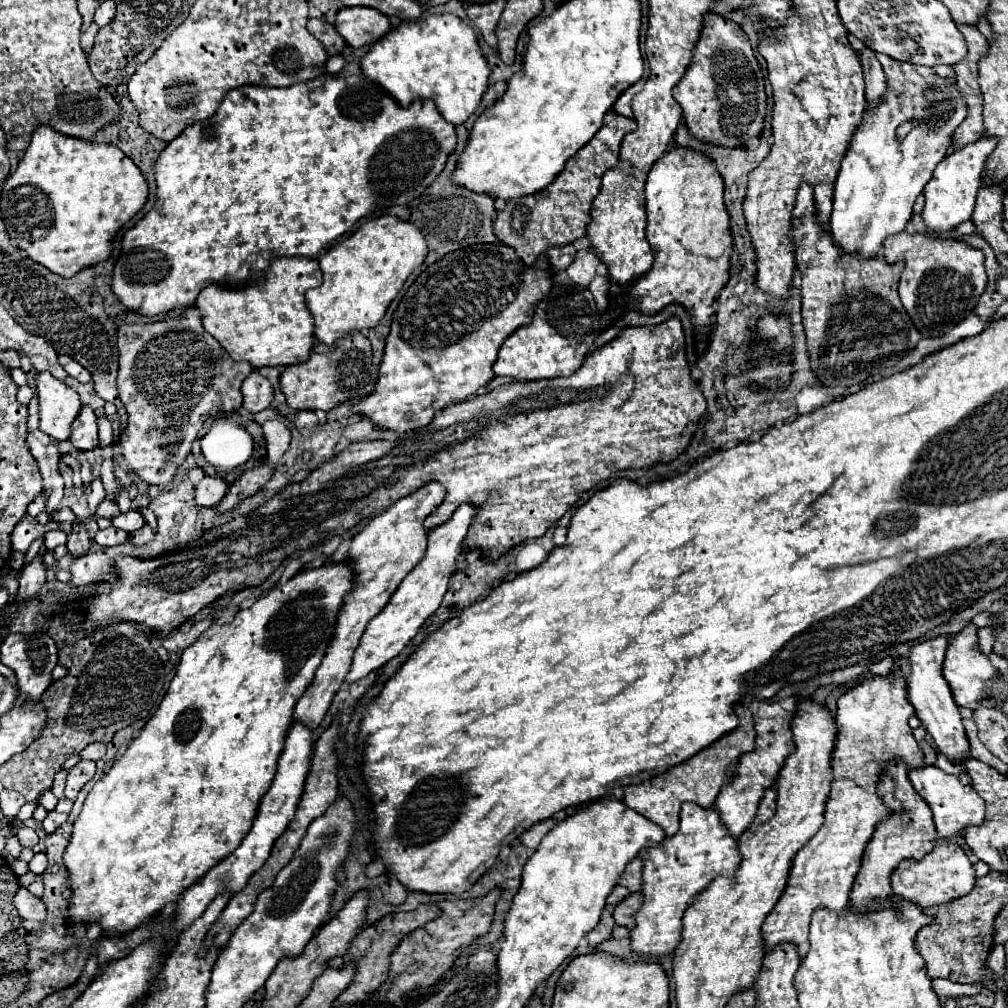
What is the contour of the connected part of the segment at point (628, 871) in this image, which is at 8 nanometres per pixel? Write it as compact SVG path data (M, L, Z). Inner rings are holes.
M639 858L631 860L631 862L627 864L627 868L625 868L625 872L621 874L621 878L619 878L619 884L621 884L621 886L625 886L625 888L629 888L631 892L637 892L637 890L641 890L641 884L643 884L641 870L643 870L643 862L641 862Z

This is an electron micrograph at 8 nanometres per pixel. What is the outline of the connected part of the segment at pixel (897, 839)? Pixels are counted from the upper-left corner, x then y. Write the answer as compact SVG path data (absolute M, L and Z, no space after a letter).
M897 760L895 764L889 764L885 770L887 772L883 772L883 778L879 780L879 796L893 810L893 816L875 828L875 834L865 848L861 868L855 876L855 882L853 882L851 894L849 894L849 908L859 914L879 910L879 908L883 908L885 902L891 902L895 898L893 888L889 884L891 872L899 866L901 860L907 860L907 858L921 860L937 844L935 842L937 832L935 832L931 810L929 810L927 802L911 786L905 764L901 760Z

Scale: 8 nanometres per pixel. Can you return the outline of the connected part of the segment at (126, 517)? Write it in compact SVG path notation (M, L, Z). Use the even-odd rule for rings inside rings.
M129 510L129 512L125 512L125 514L119 514L119 516L113 520L113 526L125 530L127 534L133 534L133 532L137 532L139 528L145 526L145 518L141 516L141 512Z

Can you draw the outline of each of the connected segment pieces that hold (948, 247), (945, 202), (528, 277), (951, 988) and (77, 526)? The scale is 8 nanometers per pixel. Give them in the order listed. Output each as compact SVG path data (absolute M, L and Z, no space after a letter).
M905 230L885 240L883 258L889 264L903 258L905 268L899 280L899 298L923 338L939 338L953 330L975 308L987 286L983 252L957 240L931 238Z
M981 136L977 142L967 144L965 148L947 154L937 164L933 178L927 182L927 186L923 190L925 208L921 212L921 218L923 218L925 226L929 228L929 234L939 236L939 234L953 230L955 226L959 226L961 222L971 218L973 208L975 208L975 196L977 196L977 190L981 186L983 164L985 164L985 158L995 150L995 142L997 142L995 138Z
M475 244L471 248L461 248L459 252L449 252L443 260L425 268L401 298L393 312L393 324L387 336L377 386L367 398L353 406L353 412L365 414L375 426L407 432L427 426L435 412L449 404L475 396L477 390L495 376L493 362L497 360L501 344L515 330L531 322L535 306L551 290L551 286L553 272L551 266L547 266L545 254L539 256L537 268L529 268L523 266L521 258L505 244Z
M933 980L933 992L939 998L959 998L959 996L975 996L981 992L981 984L955 984L951 980Z
M75 522L73 524L73 532L69 534L67 538L67 552L71 556L83 556L89 552L89 546L91 546L91 540L89 540L89 534L83 526L83 522Z

